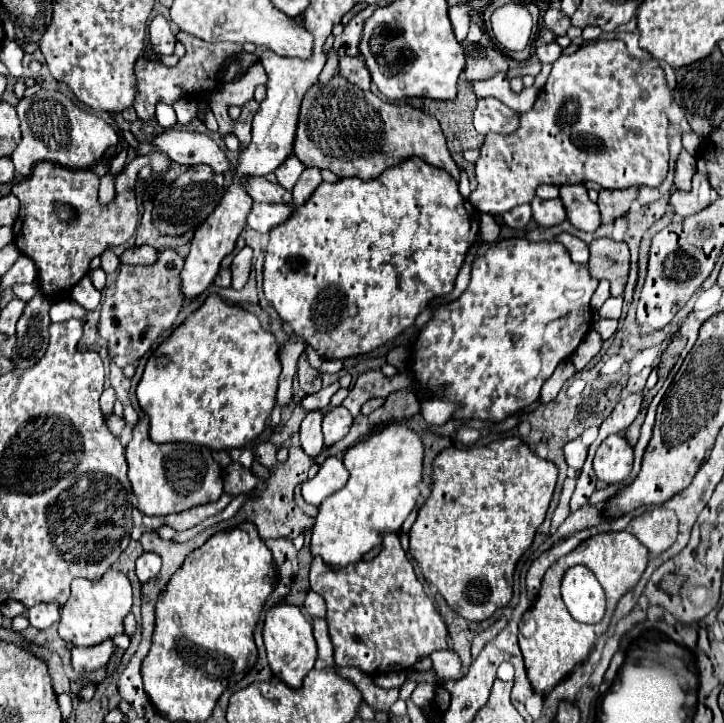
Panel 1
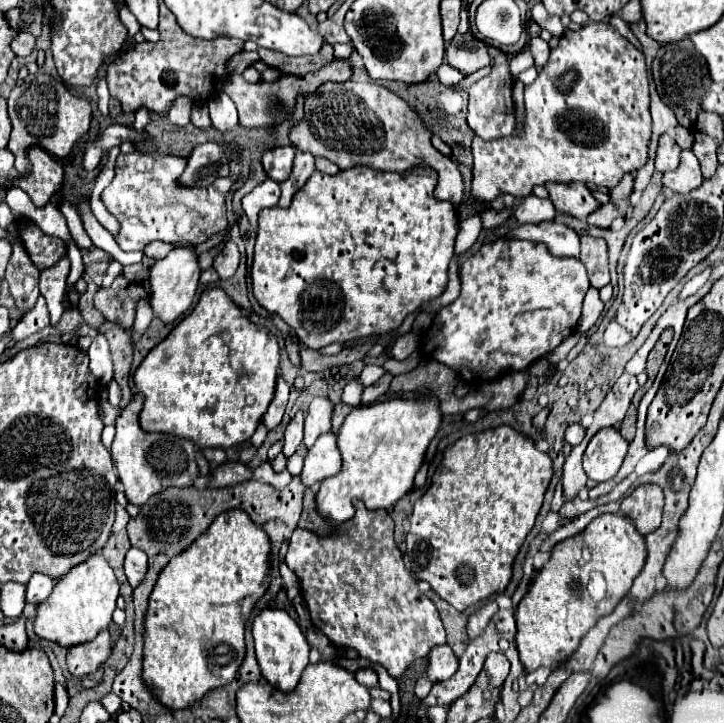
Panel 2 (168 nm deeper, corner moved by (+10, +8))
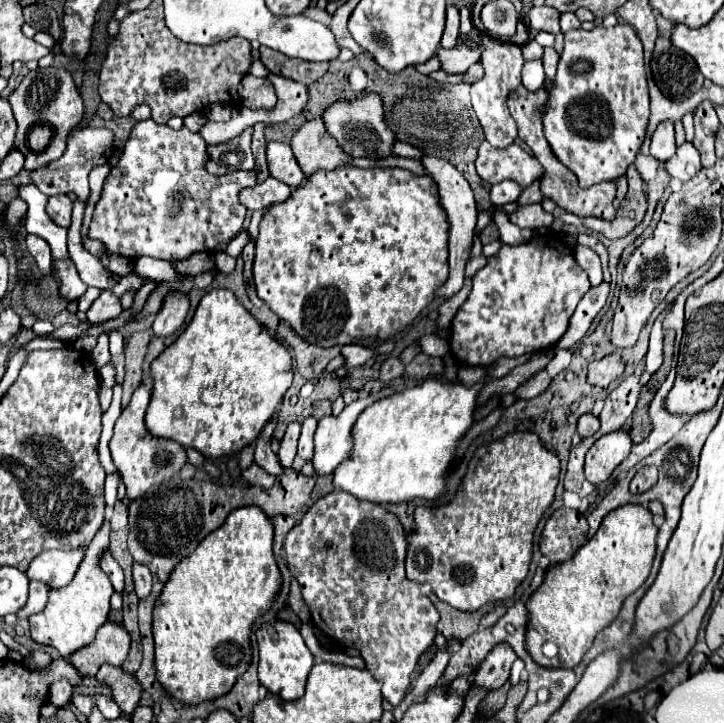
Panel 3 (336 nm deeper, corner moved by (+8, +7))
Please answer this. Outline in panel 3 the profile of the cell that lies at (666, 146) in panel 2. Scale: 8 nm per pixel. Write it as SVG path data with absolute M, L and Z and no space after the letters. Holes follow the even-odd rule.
M665 120L657 126L653 138L651 138L651 156L657 158L661 164L675 156L675 132L673 132L673 122Z

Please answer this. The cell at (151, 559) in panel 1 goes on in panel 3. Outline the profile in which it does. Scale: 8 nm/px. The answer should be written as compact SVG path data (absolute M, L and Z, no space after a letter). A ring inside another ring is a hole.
M133 564L133 582L139 598L145 598L151 592L151 572L145 568L145 564Z

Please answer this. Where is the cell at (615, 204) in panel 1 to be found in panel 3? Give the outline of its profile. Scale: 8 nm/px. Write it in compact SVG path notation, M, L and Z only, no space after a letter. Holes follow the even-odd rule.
M635 166L627 170L627 182L629 190L623 198L615 220L603 220L603 218L583 218L583 226L587 226L591 232L597 232L605 238L621 238L629 234L645 216L647 210L647 198L643 194L643 182Z

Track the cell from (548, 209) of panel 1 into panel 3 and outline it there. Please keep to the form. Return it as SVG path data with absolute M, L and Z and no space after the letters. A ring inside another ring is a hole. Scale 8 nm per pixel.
M529 204L529 206L519 206L513 214L509 214L509 220L517 224L519 228L549 228L555 220L553 214L547 214L541 204Z

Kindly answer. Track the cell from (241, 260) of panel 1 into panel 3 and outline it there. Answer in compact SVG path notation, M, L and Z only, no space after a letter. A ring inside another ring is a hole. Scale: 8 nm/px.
M217 250L217 252L215 252L215 268L217 268L221 274L229 274L229 272L233 272L233 268L235 268L235 258L229 256L229 254L223 252L223 250Z

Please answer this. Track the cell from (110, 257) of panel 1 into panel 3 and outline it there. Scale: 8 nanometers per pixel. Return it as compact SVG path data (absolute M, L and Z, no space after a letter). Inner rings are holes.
M57 196L57 198L49 198L47 214L49 214L59 226L69 228L69 224L71 224L71 208L73 208L73 202L69 200L69 196Z

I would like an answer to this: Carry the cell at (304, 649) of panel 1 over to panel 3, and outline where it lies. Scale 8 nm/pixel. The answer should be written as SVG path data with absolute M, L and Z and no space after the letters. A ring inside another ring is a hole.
M275 620L271 624L261 624L257 630L259 644L259 680L271 692L283 700L297 700L305 692L307 674L313 668L313 654L303 642L299 630L291 622Z

